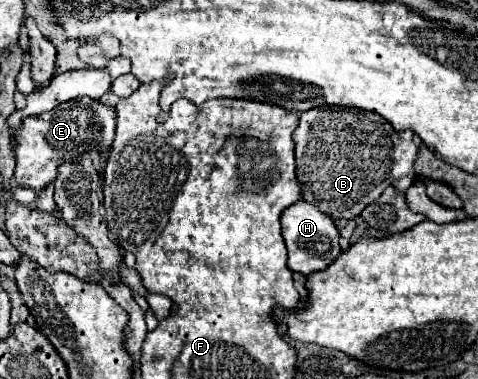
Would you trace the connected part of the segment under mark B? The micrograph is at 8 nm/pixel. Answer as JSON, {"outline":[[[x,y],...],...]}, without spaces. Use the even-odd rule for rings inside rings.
{"outline":[[[319,106],[299,114],[299,126],[293,134],[295,160],[297,160],[297,180],[301,184],[303,200],[315,204],[321,212],[331,218],[357,218],[367,204],[377,200],[387,186],[405,192],[415,182],[415,158],[417,146],[413,142],[411,130],[395,130],[377,112],[367,112],[347,106]]]}

